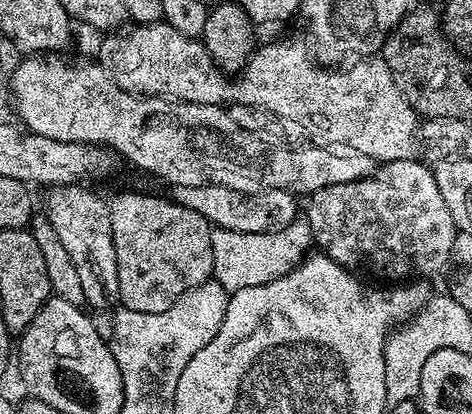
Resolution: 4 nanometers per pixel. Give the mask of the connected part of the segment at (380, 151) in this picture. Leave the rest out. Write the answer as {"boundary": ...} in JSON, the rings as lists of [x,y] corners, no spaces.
{"boundary":[[[159,20],[154,25],[133,23],[102,37],[105,38],[97,49],[96,60],[109,73],[109,78],[128,93],[204,105],[263,107],[267,111],[275,111],[275,115],[291,119],[300,127],[302,134],[306,131],[319,131],[316,145],[355,147],[355,151],[363,151],[363,155],[367,155],[374,163],[412,158],[413,148],[419,145],[418,114],[407,103],[391,71],[380,59],[357,59],[348,66],[349,73],[332,73],[329,69],[320,69],[309,58],[308,48],[305,50],[293,41],[269,41],[266,45],[258,44],[240,73],[228,77],[218,69],[200,40],[179,35],[179,31],[166,25],[164,20]]]}

